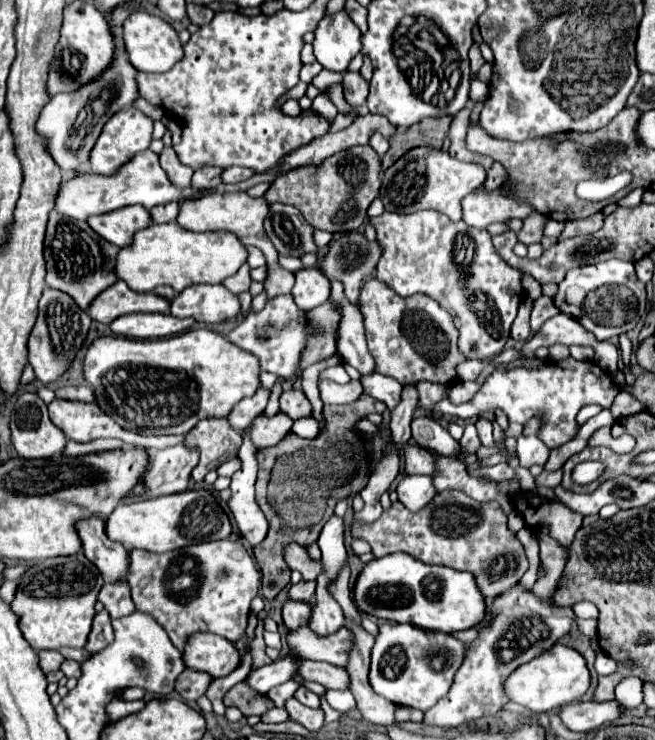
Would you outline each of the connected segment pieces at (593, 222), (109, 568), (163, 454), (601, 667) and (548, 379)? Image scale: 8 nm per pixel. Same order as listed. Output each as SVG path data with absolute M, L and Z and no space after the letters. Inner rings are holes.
M596 213L588 219L580 219L580 221L568 221L564 227L564 233L560 233L558 239L566 239L566 237L576 237L576 235L586 235L586 233L594 233L602 227L604 223L604 215Z
M90 515L88 519L80 519L76 523L76 531L80 535L84 555L98 567L104 581L126 577L126 567L130 565L128 551L124 545L108 539L102 517Z
M184 443L164 447L152 453L152 467L146 473L146 493L142 497L126 497L124 503L138 501L138 499L150 499L158 495L178 493L188 487L190 473L198 463L198 449L190 449Z
M598 653L594 667L596 667L598 675L610 675L610 673L616 673L618 663L616 663L612 657L608 657L606 653Z
M568 357L566 361L554 361L532 371L524 367L514 371L496 371L492 377L488 377L482 389L468 403L454 405L447 398L437 403L433 411L456 415L462 419L478 419L480 413L502 409L508 415L510 423L522 423L522 425L530 417L540 415L542 417L540 439L546 443L546 447L554 449L568 443L576 435L578 431L576 415L584 405L596 403L602 407L612 407L612 401L618 393L620 387L614 383L608 371L602 371L592 361L576 361Z

